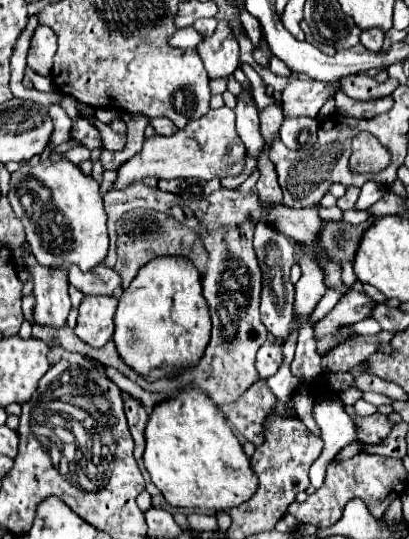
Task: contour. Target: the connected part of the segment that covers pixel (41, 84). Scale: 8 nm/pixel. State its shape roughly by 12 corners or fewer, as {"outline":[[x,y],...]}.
{"outline":[[25,67],[33,87],[39,91],[53,91],[51,77],[41,77],[33,69]]}

